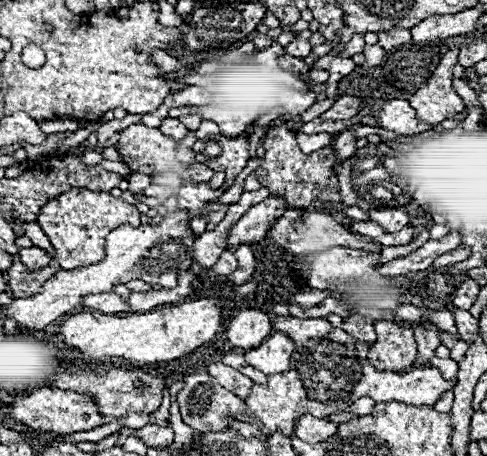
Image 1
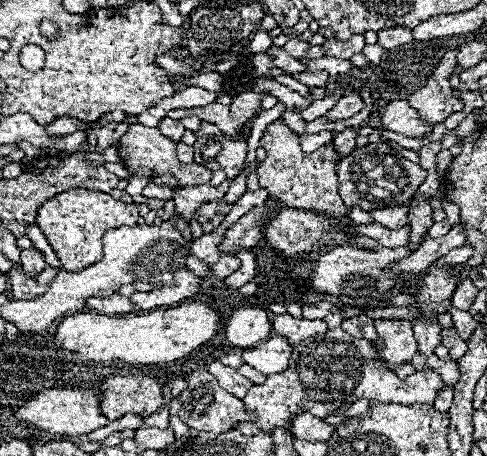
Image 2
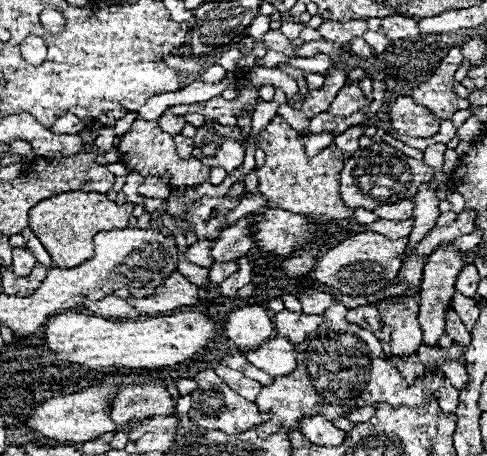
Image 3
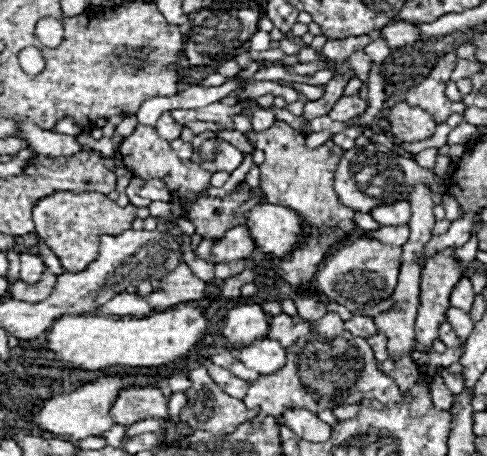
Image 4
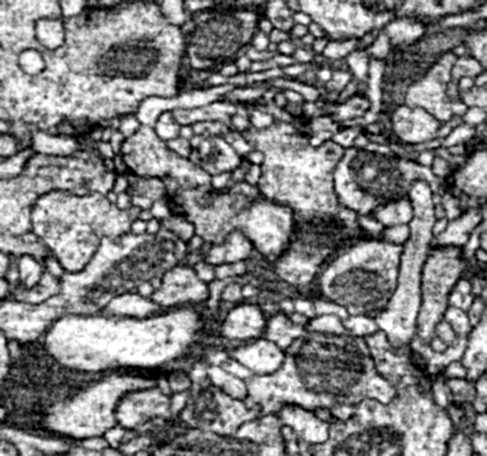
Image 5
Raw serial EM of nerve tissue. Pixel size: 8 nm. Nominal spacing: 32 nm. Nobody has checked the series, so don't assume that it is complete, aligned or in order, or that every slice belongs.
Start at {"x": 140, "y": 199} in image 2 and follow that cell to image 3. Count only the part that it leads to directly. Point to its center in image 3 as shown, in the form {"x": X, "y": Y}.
{"x": 133, "y": 182}

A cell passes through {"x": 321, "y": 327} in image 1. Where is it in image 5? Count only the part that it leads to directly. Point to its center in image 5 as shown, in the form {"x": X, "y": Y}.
{"x": 279, "y": 329}

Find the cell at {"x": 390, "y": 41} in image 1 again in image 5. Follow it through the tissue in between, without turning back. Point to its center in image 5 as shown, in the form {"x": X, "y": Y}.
{"x": 403, "y": 32}

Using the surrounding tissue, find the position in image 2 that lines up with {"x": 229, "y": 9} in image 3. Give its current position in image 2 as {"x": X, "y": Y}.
{"x": 226, "y": 19}

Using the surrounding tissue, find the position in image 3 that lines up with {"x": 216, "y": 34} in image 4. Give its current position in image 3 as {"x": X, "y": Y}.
{"x": 219, "y": 26}

